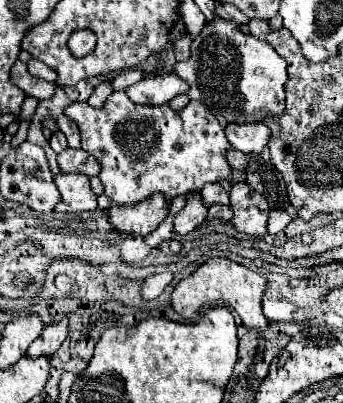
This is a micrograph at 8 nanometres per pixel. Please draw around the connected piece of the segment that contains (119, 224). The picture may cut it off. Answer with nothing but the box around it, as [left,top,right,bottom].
[109,194,169,236]

